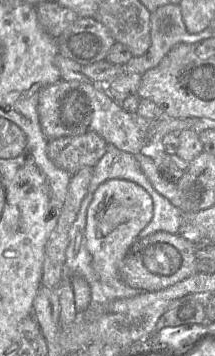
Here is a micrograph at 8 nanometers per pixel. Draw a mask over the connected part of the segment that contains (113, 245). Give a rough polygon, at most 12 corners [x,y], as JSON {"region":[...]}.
{"region":[[110,179],[87,210],[86,247],[102,282],[152,218],[150,194]]}

